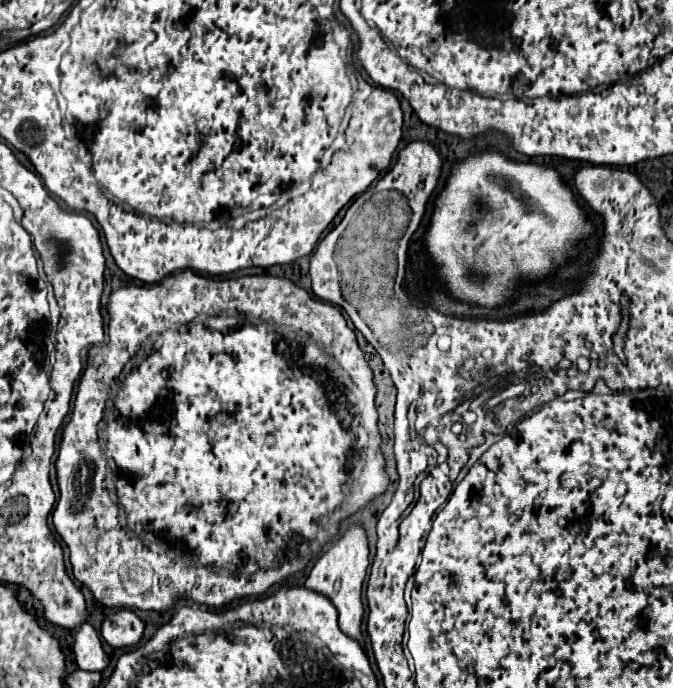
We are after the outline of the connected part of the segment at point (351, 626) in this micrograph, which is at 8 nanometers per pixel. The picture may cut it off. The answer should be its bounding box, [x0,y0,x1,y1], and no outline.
[306,523,370,641]

